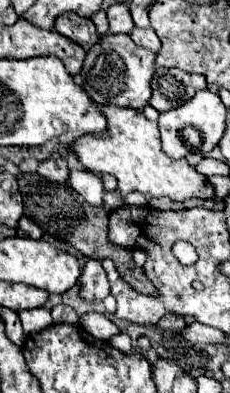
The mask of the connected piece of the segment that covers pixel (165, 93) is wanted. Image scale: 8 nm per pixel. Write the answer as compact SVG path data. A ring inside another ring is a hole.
M156 69L150 105L158 111L170 111L184 105L196 95L196 91L206 87L206 77L202 75L184 73L180 69Z

